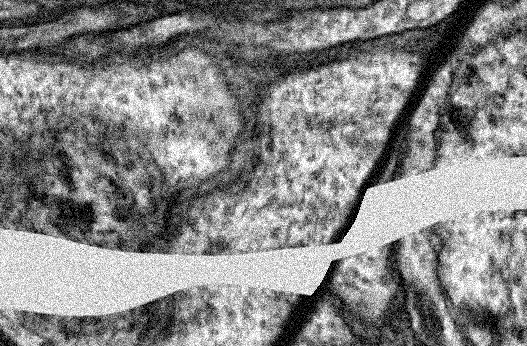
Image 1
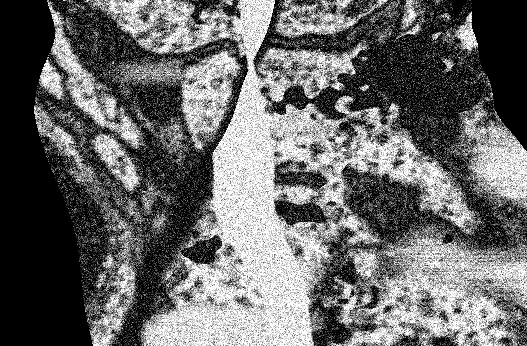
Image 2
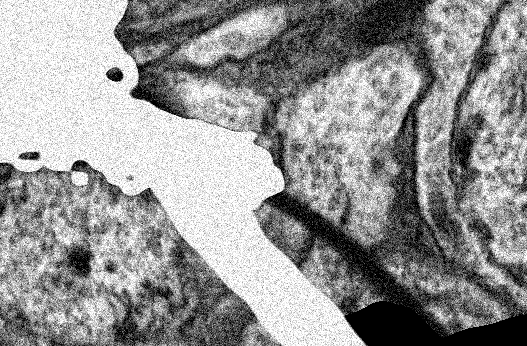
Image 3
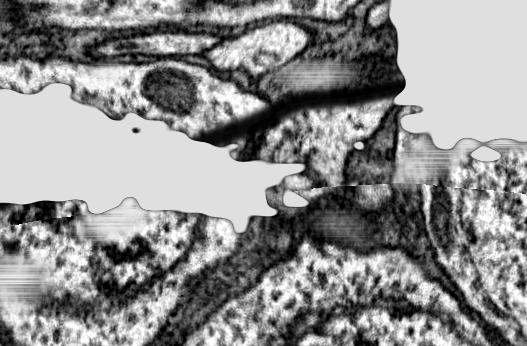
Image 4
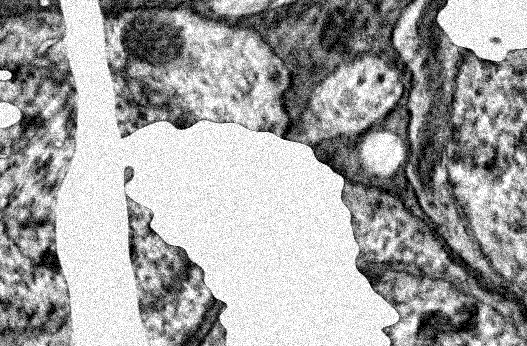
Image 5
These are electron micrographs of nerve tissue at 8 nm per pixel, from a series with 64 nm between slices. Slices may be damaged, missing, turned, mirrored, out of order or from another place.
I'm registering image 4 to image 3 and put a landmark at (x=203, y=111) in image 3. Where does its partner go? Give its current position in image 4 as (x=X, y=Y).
(x=206, y=112)

